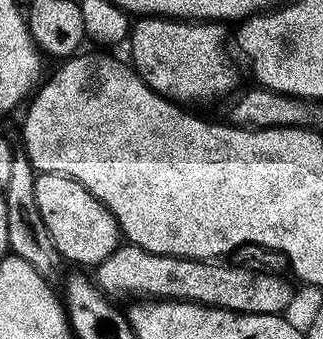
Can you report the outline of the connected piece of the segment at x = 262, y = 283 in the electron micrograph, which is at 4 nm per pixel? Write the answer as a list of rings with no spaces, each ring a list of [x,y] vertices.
[[[127,242],[121,243],[119,248],[115,248],[110,254],[110,258],[106,258],[102,263],[95,265],[94,279],[97,287],[104,291],[104,295],[109,298],[117,298],[116,296],[132,296],[128,298],[151,298],[153,300],[189,300],[195,304],[209,304],[212,308],[225,308],[231,312],[249,312],[250,314],[284,314],[289,310],[288,303],[292,300],[292,288],[284,280],[279,280],[276,276],[267,276],[266,273],[260,272],[255,276],[252,272],[240,272],[236,276],[236,272],[230,265],[224,264],[228,262],[217,262],[216,260],[195,260],[194,258],[182,258],[181,256],[171,256],[170,254],[154,254],[150,250],[142,250],[142,246],[134,246]]]

